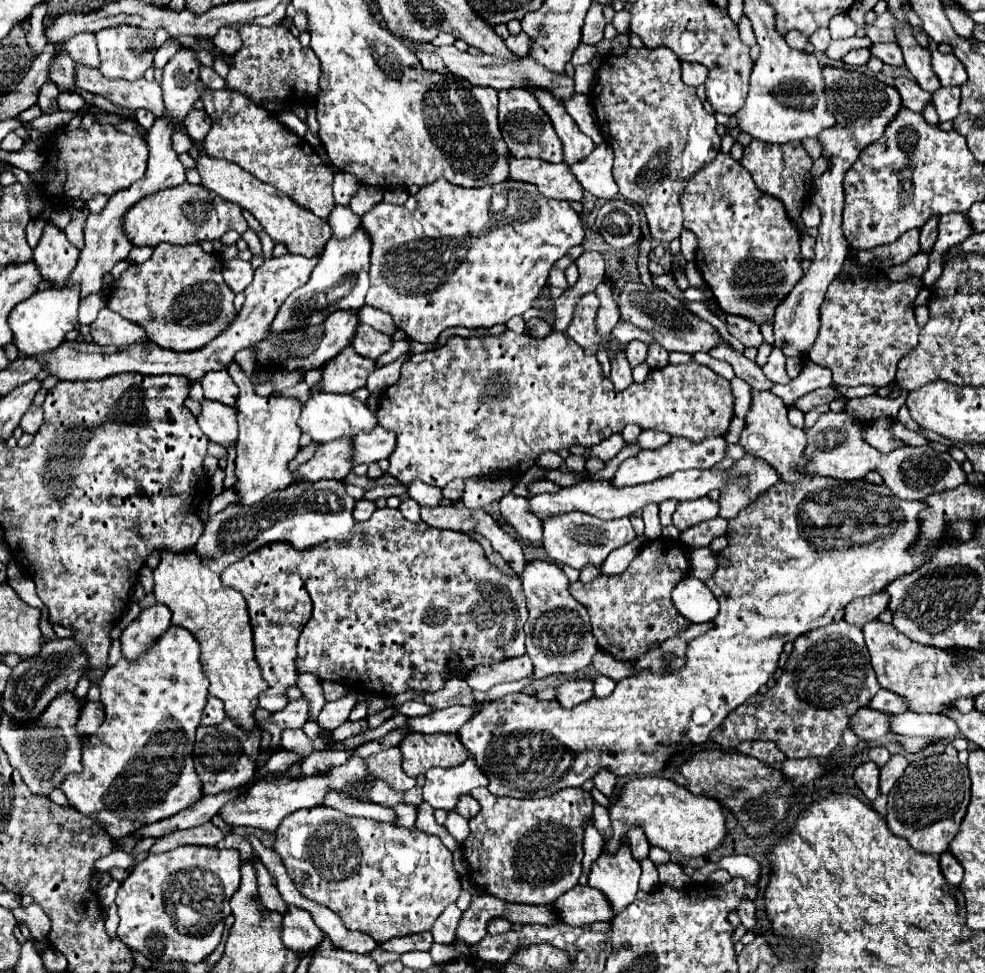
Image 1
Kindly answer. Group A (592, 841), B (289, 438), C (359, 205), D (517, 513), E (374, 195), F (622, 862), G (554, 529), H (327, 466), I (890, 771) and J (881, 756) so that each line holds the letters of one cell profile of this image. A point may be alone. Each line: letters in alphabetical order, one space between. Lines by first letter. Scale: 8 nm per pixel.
A
B
C E
D
F
G
H
I
J

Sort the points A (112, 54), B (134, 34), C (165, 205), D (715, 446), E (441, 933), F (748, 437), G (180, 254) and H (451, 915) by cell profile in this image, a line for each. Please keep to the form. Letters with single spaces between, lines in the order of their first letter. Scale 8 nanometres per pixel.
A B
C
D
E H
F
G

